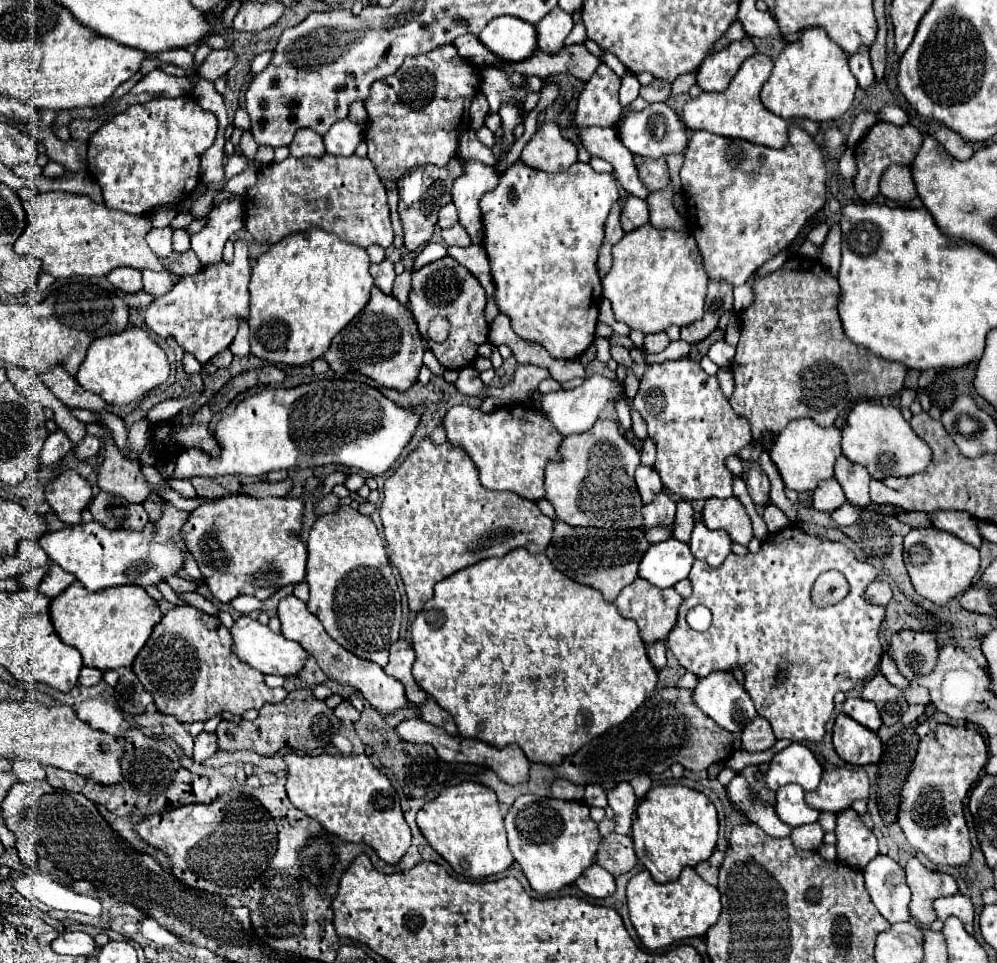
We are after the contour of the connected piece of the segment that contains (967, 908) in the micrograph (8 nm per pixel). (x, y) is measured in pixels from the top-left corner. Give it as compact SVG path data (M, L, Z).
M956 893L956 895L950 895L950 897L934 899L934 911L936 911L936 917L938 917L940 921L944 921L948 915L956 915L956 917L964 923L964 929L966 929L968 933L972 933L974 907L972 907L972 903L968 901L968 897Z

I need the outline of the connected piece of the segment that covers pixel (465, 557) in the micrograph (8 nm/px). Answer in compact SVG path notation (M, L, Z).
M424 437L414 453L410 453L402 465L386 479L384 499L380 505L380 519L384 525L384 539L390 563L398 567L406 587L410 611L420 611L434 595L434 585L444 577L474 565L488 557L502 557L512 549L524 547L530 553L546 551L552 539L552 519L546 517L534 501L528 501L510 491L488 491L480 483L480 473L472 459L468 459L464 447L450 445L448 441L436 445L430 437Z

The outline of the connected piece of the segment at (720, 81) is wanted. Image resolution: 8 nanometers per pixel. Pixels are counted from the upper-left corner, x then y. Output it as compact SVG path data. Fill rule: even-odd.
M744 37L742 41L730 43L726 49L710 55L702 63L696 75L696 83L704 91L724 91L732 81L732 77L736 75L736 71L740 69L740 65L754 53L756 53L756 47L748 37Z

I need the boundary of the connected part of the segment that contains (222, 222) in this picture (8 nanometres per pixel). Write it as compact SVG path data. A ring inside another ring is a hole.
M240 199L218 205L210 213L208 225L192 235L192 251L198 255L200 263L216 265L222 261L222 251L226 239L244 227L244 207Z

